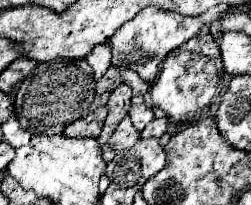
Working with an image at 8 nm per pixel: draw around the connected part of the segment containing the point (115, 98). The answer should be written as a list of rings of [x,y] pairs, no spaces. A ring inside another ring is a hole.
[[[122,84],[114,90],[114,94],[110,96],[108,102],[108,116],[104,122],[104,128],[98,136],[98,146],[108,144],[108,138],[114,134],[116,126],[122,122],[122,118],[128,114],[130,110],[130,98],[132,98],[132,88],[128,84]]]

